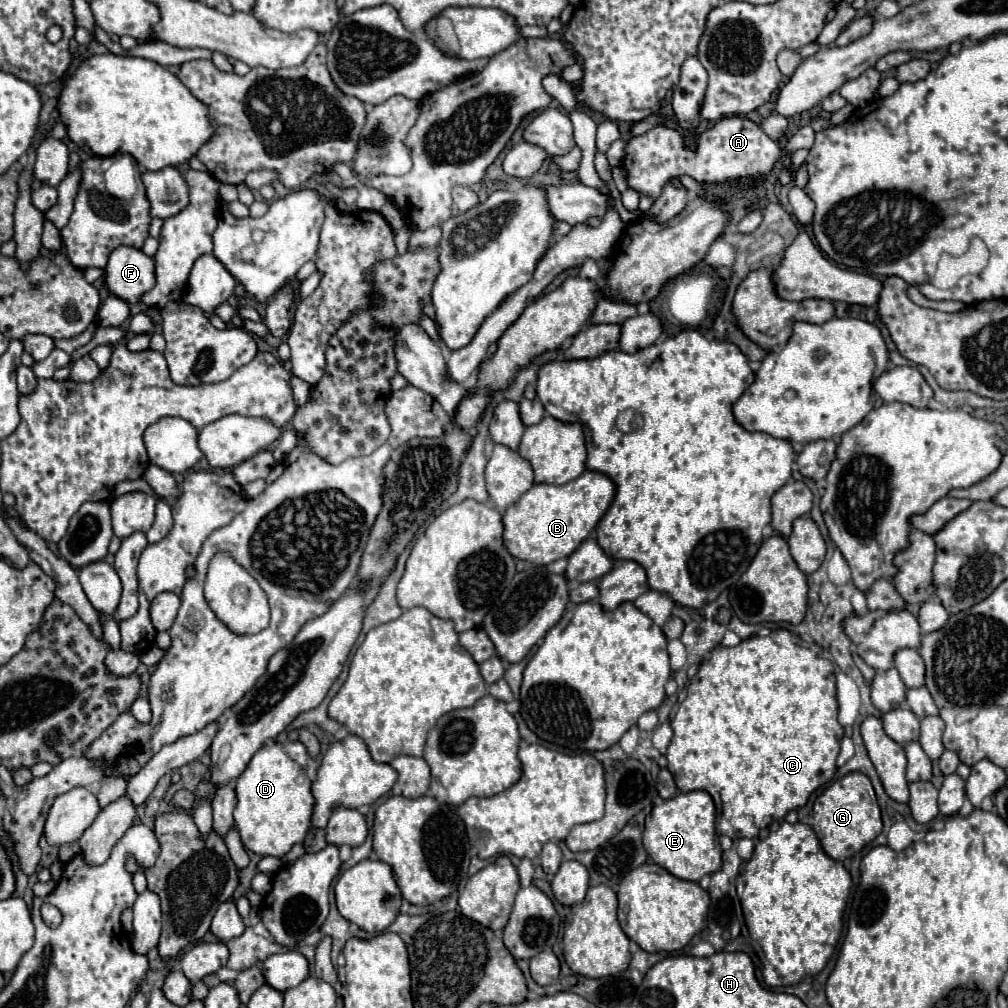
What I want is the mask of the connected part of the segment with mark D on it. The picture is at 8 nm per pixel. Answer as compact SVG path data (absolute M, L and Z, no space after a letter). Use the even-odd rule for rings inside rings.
M298 740L262 746L252 756L248 768L236 780L238 804L234 808L234 824L240 830L244 848L258 856L282 858L294 844L300 844L306 838L314 808L306 762L308 752Z

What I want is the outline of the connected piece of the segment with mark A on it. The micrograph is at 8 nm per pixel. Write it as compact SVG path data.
M732 116L722 118L710 130L706 130L700 136L698 148L694 152L684 146L684 138L678 130L658 124L646 134L636 136L628 142L622 166L628 172L630 188L638 190L640 194L658 198L666 182L684 174L692 176L698 182L726 182L738 178L764 176L772 170L780 154L782 154L780 146L768 134L764 134L758 124L754 124L748 118Z

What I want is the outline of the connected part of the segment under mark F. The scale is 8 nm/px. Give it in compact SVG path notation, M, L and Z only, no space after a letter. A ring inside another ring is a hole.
M118 246L106 266L106 284L118 298L136 304L154 284L154 260L142 250Z

